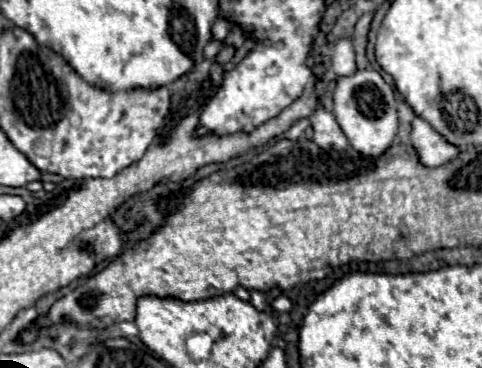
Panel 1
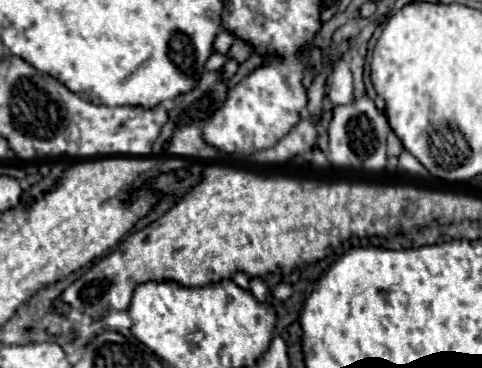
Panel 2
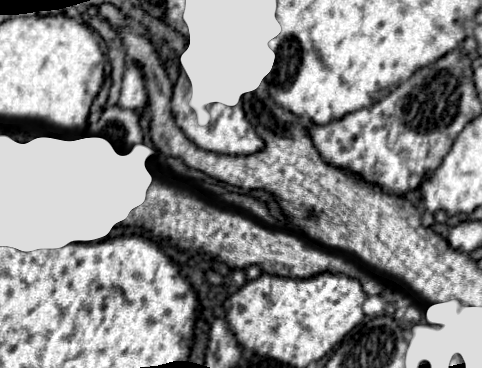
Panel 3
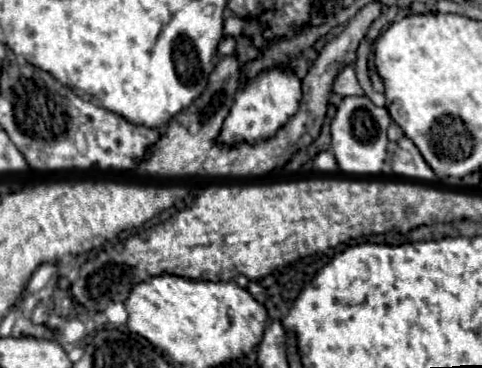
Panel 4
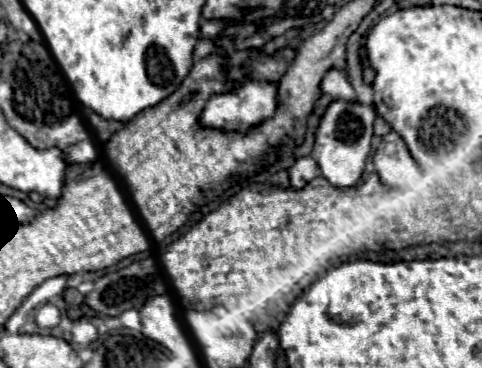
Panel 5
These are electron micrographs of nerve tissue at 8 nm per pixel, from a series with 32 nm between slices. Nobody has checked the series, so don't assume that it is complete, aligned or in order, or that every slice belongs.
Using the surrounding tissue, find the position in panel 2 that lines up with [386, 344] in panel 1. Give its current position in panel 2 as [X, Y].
[386, 321]

